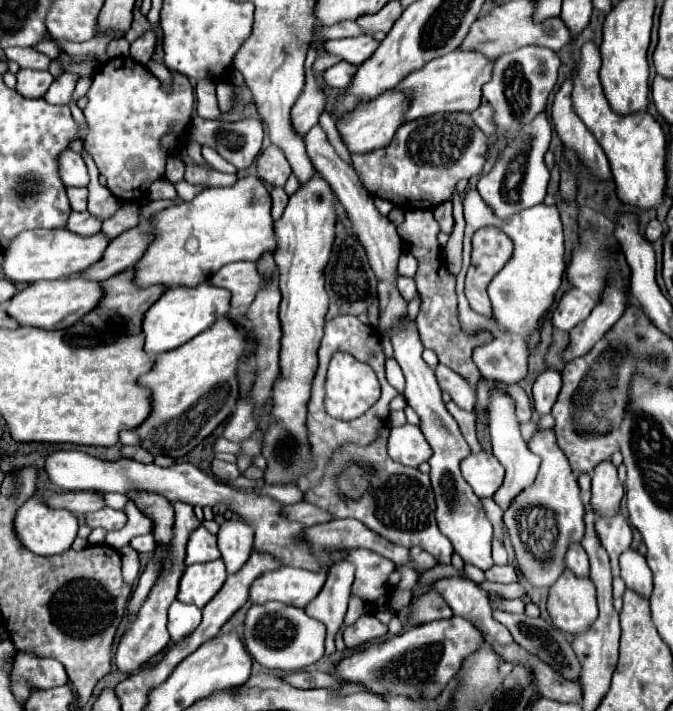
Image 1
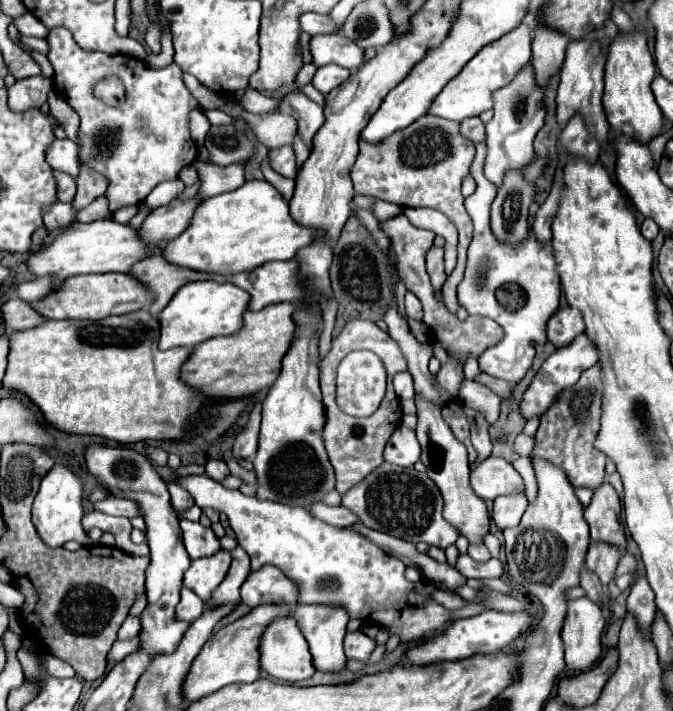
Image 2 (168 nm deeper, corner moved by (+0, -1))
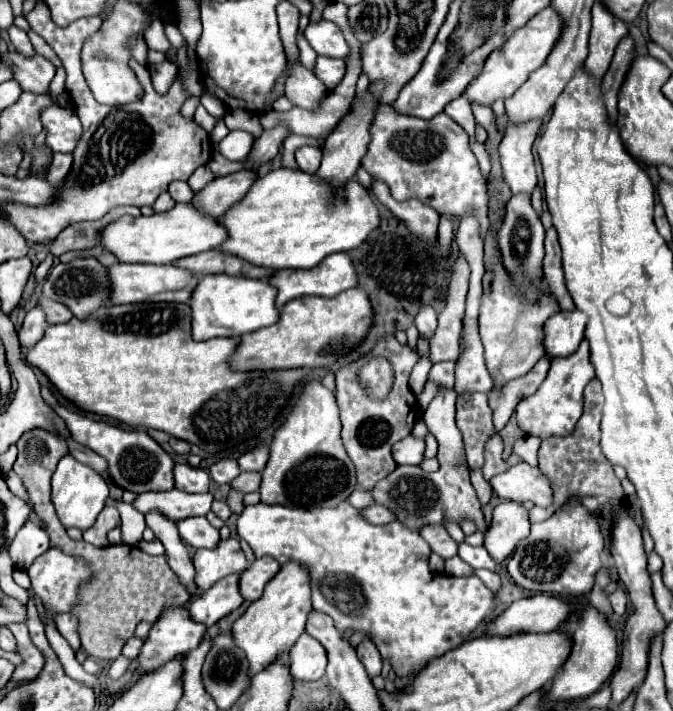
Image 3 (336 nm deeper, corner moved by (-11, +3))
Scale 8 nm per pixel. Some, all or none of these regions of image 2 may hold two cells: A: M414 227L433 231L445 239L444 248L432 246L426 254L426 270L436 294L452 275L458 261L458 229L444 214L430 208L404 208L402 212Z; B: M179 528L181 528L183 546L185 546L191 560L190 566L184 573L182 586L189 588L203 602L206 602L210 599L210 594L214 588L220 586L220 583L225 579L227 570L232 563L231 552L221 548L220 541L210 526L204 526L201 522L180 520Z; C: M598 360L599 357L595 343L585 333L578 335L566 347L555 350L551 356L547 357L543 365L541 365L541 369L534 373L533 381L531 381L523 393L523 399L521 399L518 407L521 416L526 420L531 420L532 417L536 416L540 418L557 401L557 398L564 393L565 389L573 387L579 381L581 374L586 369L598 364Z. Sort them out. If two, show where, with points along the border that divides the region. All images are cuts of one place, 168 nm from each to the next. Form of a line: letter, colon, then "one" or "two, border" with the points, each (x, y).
A: two, border (444, 248), (443, 269), (444, 274), (448, 277)
B: two, border (221, 549), (208, 556), (201, 556), (191, 560)
C: one

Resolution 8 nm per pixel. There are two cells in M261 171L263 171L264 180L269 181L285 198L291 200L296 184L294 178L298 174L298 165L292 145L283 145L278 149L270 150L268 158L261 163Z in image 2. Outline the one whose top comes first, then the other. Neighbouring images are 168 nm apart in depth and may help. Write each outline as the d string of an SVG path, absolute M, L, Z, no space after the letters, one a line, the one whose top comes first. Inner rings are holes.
M283 145L278 149L269 151L268 158L272 169L280 175L294 179L298 174L298 165L296 162L295 151L292 145Z
M269 158L261 163L261 171L263 171L264 180L269 181L285 198L291 200L296 184L294 179L280 175L276 170L273 170Z

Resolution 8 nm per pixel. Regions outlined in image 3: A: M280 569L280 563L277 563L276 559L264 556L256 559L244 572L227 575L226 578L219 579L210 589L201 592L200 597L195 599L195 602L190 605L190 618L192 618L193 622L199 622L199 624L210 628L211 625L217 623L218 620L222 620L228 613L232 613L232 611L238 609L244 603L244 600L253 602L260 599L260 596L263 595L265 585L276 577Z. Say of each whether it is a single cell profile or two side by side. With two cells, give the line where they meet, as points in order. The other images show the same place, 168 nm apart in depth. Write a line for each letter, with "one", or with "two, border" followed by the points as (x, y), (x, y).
A: two, border (242, 572), (239, 577), (239, 592), (244, 599)

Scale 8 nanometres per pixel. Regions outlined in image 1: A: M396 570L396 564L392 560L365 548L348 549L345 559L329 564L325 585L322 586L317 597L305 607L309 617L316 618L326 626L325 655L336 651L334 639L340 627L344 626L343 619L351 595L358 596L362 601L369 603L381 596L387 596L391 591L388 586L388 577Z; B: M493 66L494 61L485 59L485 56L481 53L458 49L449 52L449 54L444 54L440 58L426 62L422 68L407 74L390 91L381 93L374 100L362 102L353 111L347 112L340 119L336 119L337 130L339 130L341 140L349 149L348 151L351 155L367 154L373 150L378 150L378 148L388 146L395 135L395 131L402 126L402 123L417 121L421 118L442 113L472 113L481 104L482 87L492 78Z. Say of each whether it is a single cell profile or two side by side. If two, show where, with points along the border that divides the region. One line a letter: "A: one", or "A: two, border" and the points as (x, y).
A: two, border (345, 558), (355, 569), (351, 585), (352, 594)
B: two, border (391, 90), (406, 92), (409, 95), (408, 104), (402, 115), (403, 122)

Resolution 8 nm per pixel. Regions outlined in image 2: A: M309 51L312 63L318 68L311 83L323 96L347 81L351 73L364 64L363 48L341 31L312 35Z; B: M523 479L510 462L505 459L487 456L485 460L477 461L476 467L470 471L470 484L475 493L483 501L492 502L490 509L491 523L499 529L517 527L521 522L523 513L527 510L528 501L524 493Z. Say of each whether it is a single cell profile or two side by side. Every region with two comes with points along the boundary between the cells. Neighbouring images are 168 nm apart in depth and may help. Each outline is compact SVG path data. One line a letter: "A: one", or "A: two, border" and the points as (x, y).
A: two, border (317, 67), (334, 63), (348, 68), (351, 72)
B: two, border (523, 492), (499, 495), (493, 502)

